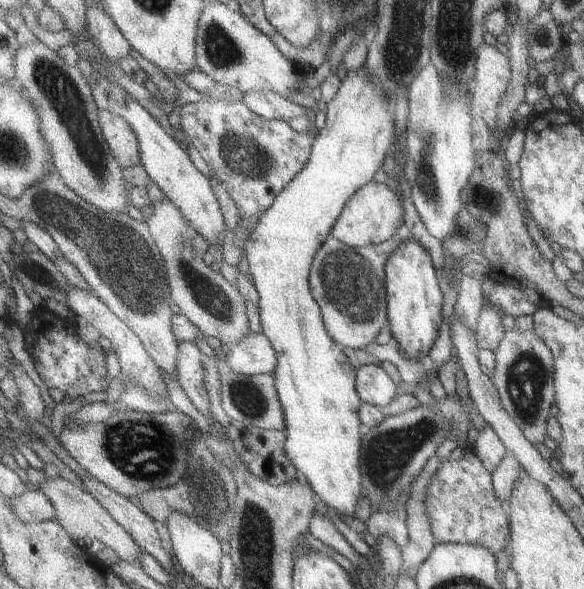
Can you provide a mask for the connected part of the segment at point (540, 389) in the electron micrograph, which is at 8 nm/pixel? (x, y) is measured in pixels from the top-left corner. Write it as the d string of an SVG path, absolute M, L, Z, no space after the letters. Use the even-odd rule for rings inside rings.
M513 330L504 332L499 346L495 350L496 362L491 378L501 399L505 412L521 428L523 436L537 446L545 442L547 420L554 398L553 354L545 343L537 338L534 330Z

